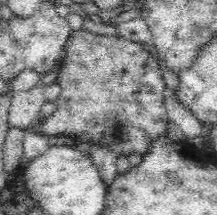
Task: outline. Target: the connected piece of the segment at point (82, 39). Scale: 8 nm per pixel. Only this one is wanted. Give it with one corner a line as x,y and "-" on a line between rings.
81,29
79,32
73,31
62,52
64,60
61,61
61,70
59,70
57,80
61,84
61,88
63,88
63,93
57,98
57,110
49,116
43,117
38,121
34,121
30,125
31,131
33,131
33,133
37,132
46,135
47,137
61,135
87,136
90,140
92,140
91,144
101,142
113,151
115,156
121,153
125,153
125,155
127,155
133,151
139,152
139,154
142,155
145,151
149,150
149,146
151,146
151,140
153,140
153,138
157,138
157,136
167,133
167,122
169,122
169,116
167,115
167,109
165,109
165,105
163,103
163,89
166,85
162,79
158,63
153,57
151,57
151,55
149,55
149,53
143,50
143,48
145,48
145,46
141,46
139,43
123,39
119,36
100,36
99,34
93,34
93,32
88,31
87,29

